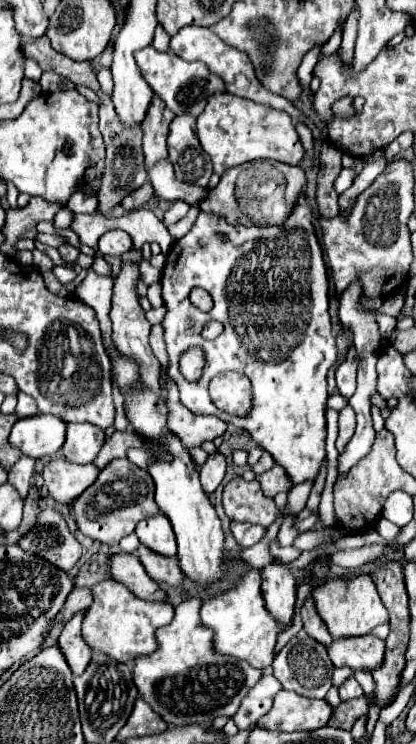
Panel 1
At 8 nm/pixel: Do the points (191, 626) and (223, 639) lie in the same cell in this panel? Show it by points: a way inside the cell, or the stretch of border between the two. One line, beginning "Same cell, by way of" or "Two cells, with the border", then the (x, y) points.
Two cells, with the border (201, 609), (199, 614), (202, 623), (213, 631), (213, 648), (216, 648), (217, 652), (223, 653), (225, 656), (233, 657)

